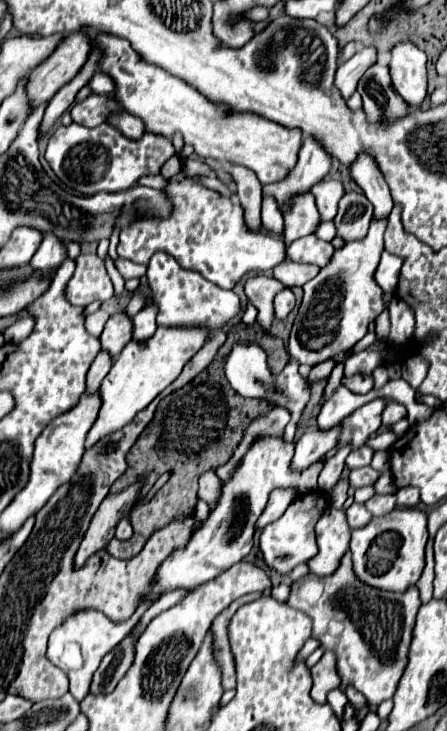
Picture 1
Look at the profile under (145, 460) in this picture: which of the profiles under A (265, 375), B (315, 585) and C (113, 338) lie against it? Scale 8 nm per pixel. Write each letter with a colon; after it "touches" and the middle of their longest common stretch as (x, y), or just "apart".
A: touches (228, 381)
B: apart
C: apart

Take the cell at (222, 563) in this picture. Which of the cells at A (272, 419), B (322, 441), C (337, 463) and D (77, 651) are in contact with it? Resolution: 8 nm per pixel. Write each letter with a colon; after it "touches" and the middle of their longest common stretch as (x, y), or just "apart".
A: touches (248, 449)
B: touches (303, 468)
C: touches (319, 474)
D: touches (148, 600)

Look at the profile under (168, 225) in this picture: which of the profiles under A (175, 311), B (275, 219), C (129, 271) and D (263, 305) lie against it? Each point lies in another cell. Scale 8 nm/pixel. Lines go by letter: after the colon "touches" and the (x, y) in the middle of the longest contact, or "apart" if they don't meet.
A: touches (189, 269)
B: touches (274, 235)
C: touches (132, 260)
D: touches (260, 272)

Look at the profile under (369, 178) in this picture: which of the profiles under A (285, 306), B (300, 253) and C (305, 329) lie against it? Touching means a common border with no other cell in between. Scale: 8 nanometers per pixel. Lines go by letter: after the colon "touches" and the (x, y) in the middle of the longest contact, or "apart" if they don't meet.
A: apart
B: apart
C: touches (379, 219)

